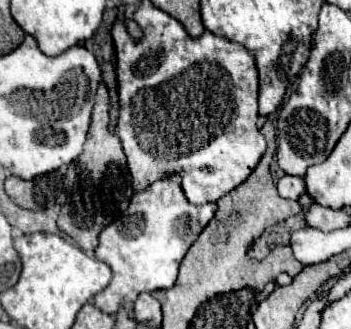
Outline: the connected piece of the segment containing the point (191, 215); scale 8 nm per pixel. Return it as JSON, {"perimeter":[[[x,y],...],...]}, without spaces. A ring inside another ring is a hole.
{"perimeter":[[[171,174],[171,178],[161,178],[153,182],[147,190],[137,192],[131,198],[129,208],[123,212],[123,216],[109,224],[99,236],[95,258],[105,262],[115,276],[109,284],[109,290],[117,294],[121,302],[129,302],[135,300],[139,292],[171,288],[177,280],[177,270],[183,256],[197,240],[201,230],[209,224],[215,210],[217,204],[193,206],[181,190],[179,174]]]}

